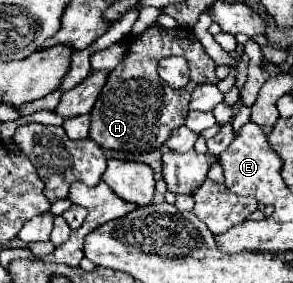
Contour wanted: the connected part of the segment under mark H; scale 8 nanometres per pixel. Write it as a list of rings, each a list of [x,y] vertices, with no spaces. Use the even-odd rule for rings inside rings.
[[[151,25],[139,37],[127,39],[125,59],[109,73],[109,79],[91,111],[89,139],[103,149],[123,153],[149,153],[165,145],[171,131],[185,123],[189,111],[189,99],[199,83],[217,83],[215,63],[205,53],[191,29],[161,31]],[[169,55],[181,55],[191,69],[189,85],[183,89],[167,87],[157,75],[157,61]]]

